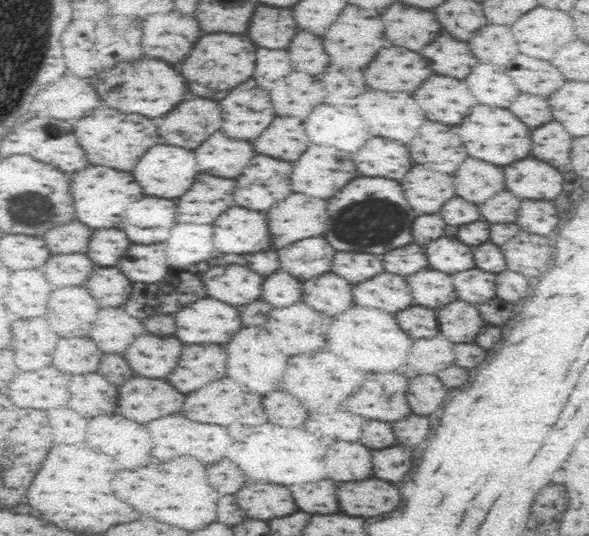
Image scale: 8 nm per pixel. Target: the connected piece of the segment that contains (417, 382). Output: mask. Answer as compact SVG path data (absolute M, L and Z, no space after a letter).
M422 375L422 377L414 377L408 381L410 389L408 389L406 397L408 397L408 403L416 415L432 415L444 401L448 387L440 387L436 391L436 378Z

